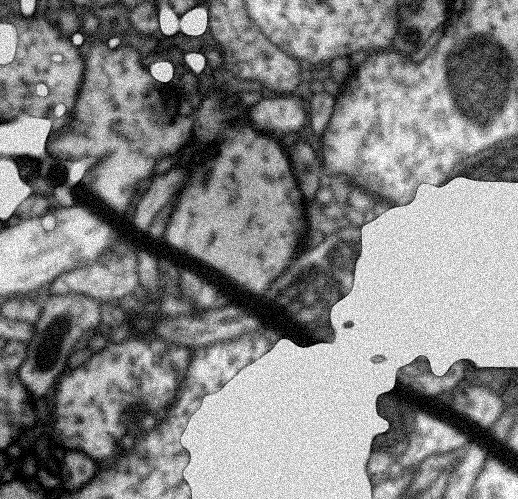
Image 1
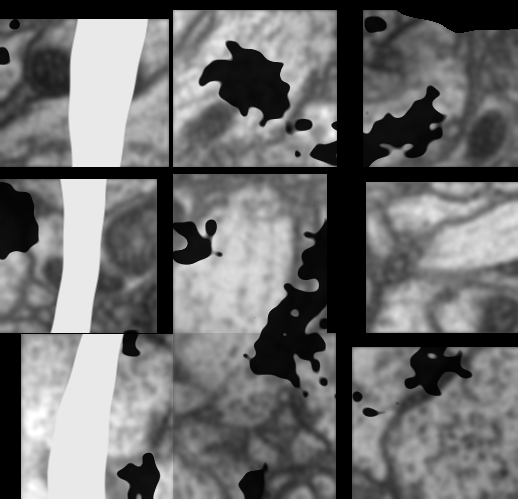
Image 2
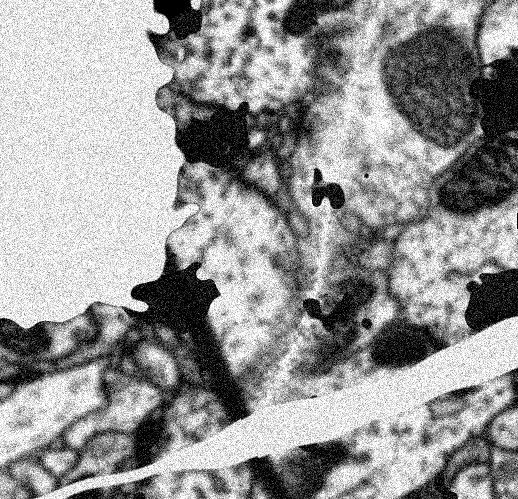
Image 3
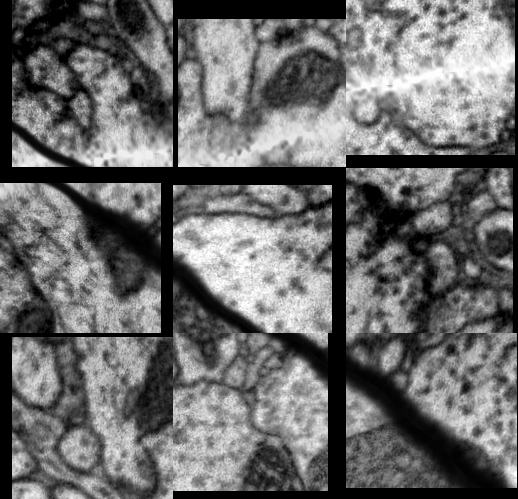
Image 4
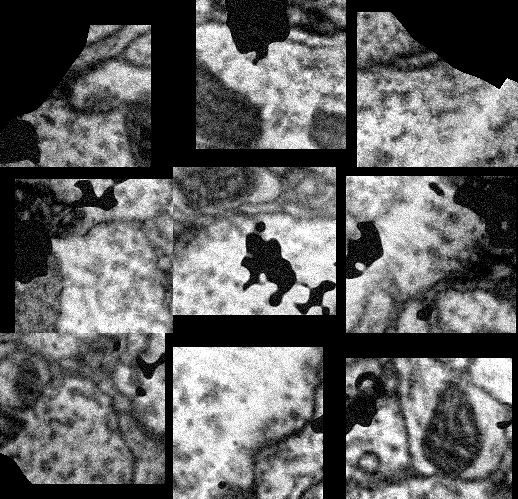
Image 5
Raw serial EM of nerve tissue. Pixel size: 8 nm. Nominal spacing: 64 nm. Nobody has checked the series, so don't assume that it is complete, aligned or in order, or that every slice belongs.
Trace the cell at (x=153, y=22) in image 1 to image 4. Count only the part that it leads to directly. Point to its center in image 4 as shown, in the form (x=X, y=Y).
(x=478, y=205)

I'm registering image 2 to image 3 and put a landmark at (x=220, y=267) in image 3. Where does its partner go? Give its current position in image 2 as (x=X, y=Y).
(x=216, y=330)

